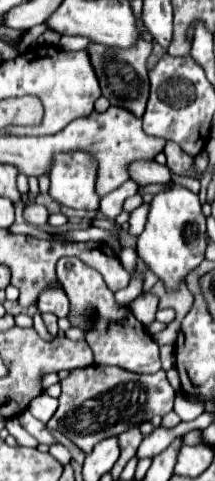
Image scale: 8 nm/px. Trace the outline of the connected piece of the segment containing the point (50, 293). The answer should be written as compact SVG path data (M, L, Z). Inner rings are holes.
M47 289L39 299L41 313L57 313L59 317L69 317L69 299L63 289Z

